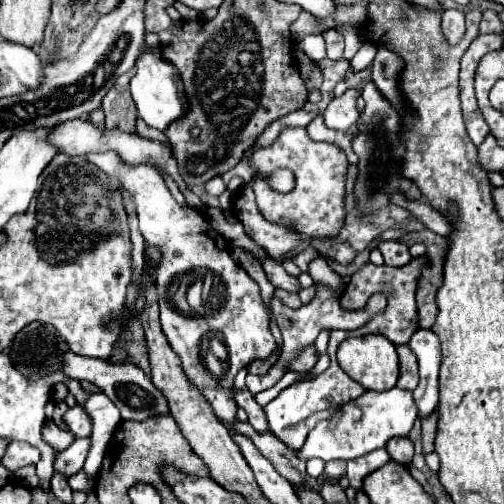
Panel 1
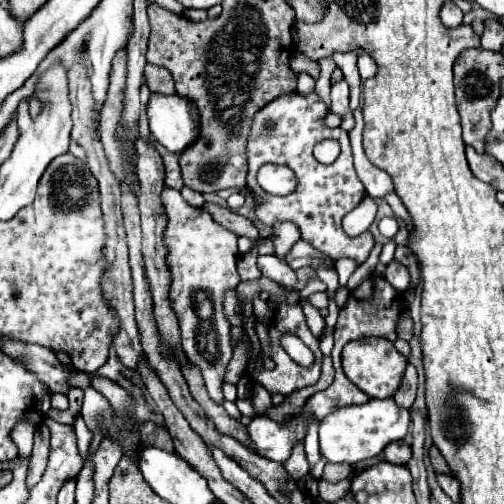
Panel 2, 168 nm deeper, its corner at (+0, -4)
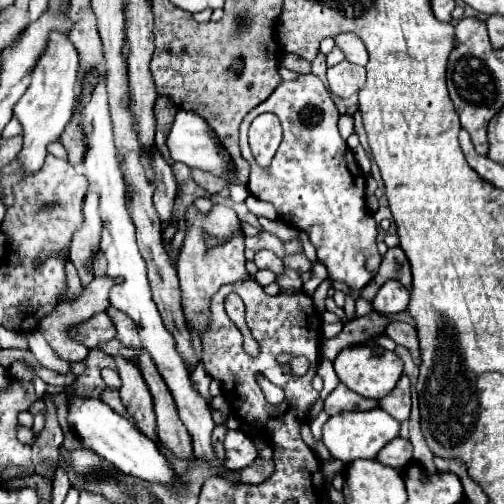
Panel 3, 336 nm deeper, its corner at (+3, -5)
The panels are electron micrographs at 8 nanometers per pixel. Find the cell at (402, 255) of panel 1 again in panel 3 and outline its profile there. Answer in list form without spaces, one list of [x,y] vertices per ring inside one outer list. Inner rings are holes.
[[[388,280],[376,294],[372,306],[378,312],[404,312],[408,308],[408,302],[410,292],[398,280]]]

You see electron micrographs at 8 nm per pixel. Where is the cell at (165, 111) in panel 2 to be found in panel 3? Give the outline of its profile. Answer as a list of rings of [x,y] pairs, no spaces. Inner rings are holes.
[[[180,110],[176,114],[176,120],[174,120],[172,130],[170,130],[170,136],[168,136],[168,148],[170,148],[170,154],[172,154],[172,158],[176,162],[182,162],[182,164],[186,164],[190,168],[196,168],[196,170],[210,172],[210,174],[214,174],[218,178],[226,178],[230,182],[230,198],[234,202],[244,202],[250,196],[248,186],[238,184],[238,180],[234,178],[234,166],[230,164],[228,152],[224,150],[224,146],[220,144],[220,140],[216,140],[216,134],[208,126],[208,122],[204,118],[200,118],[196,112]]]

